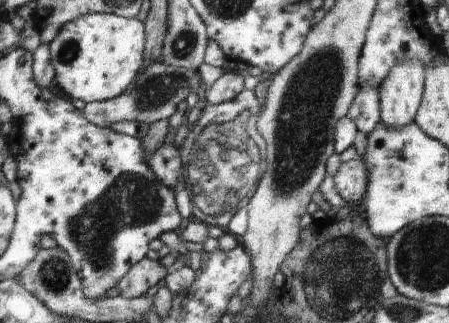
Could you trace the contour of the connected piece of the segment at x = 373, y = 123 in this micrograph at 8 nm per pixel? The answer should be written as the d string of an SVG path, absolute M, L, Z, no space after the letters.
M359 83L359 92L348 116L355 121L358 131L369 135L381 121L381 98L373 85Z

